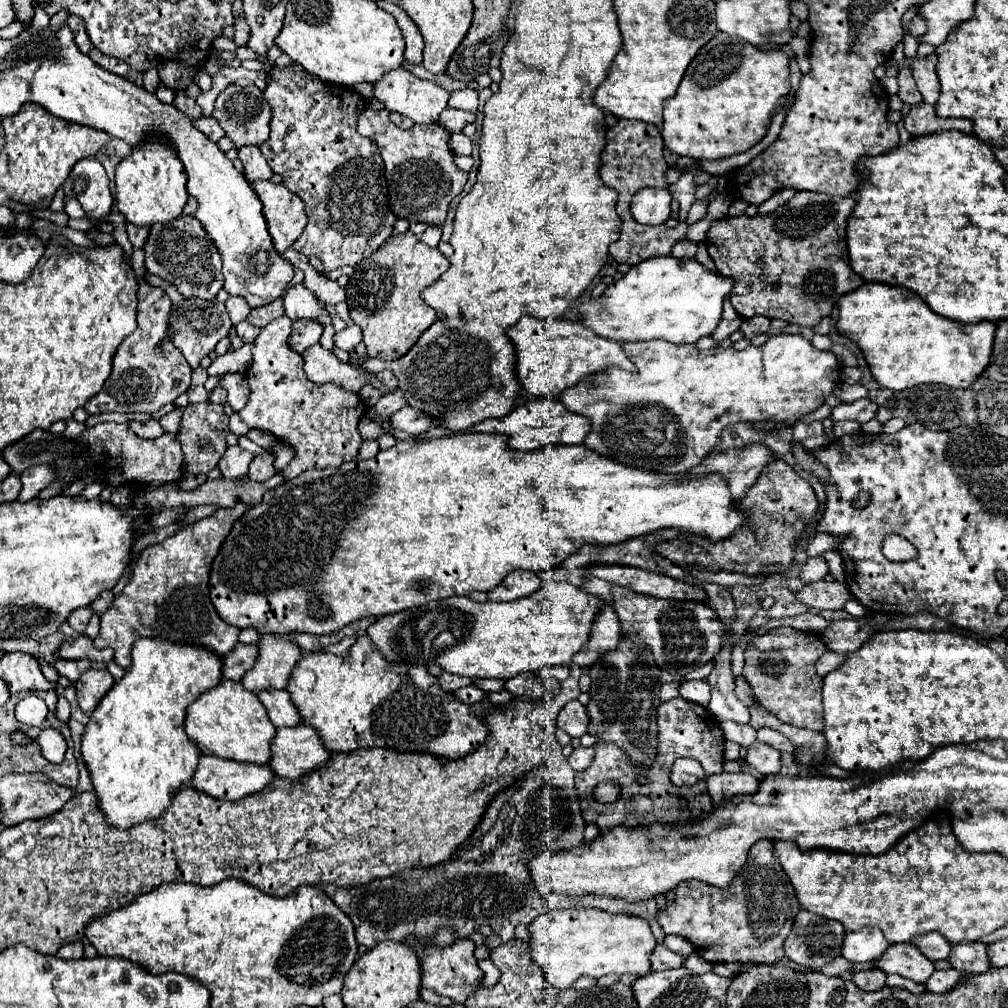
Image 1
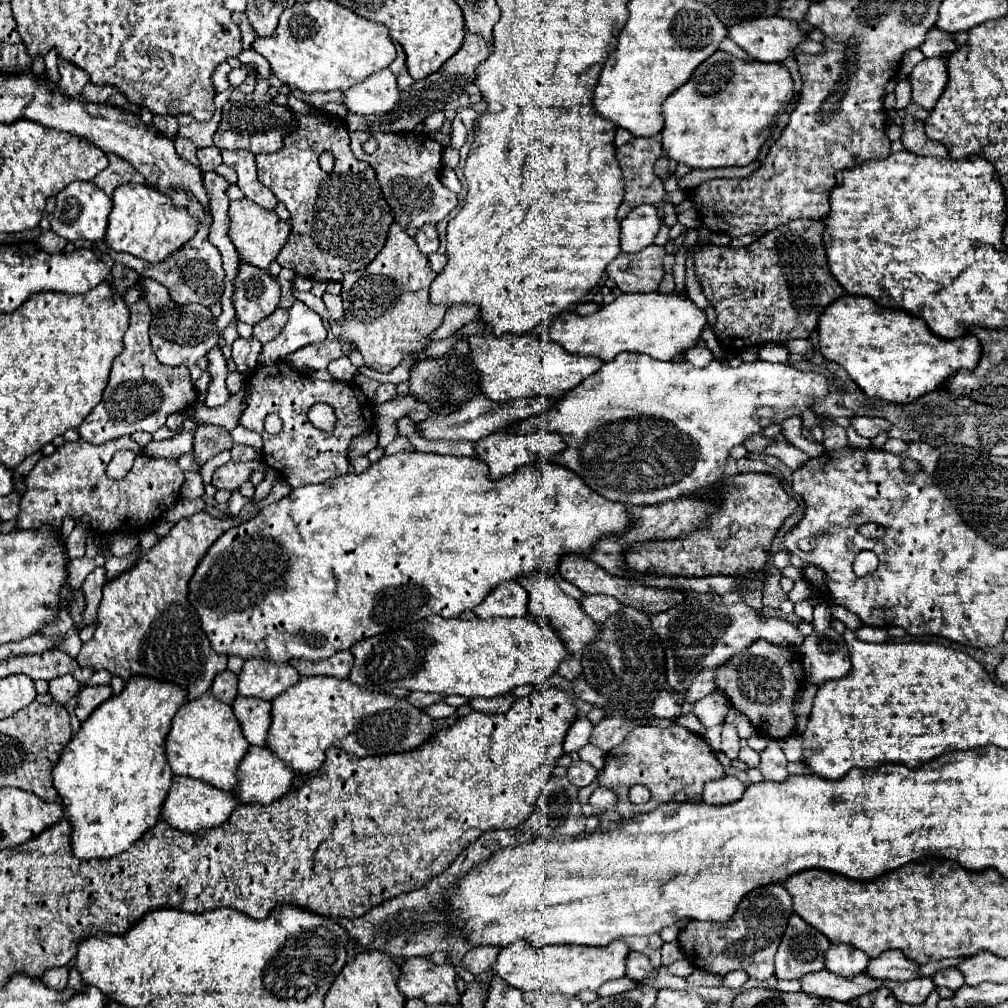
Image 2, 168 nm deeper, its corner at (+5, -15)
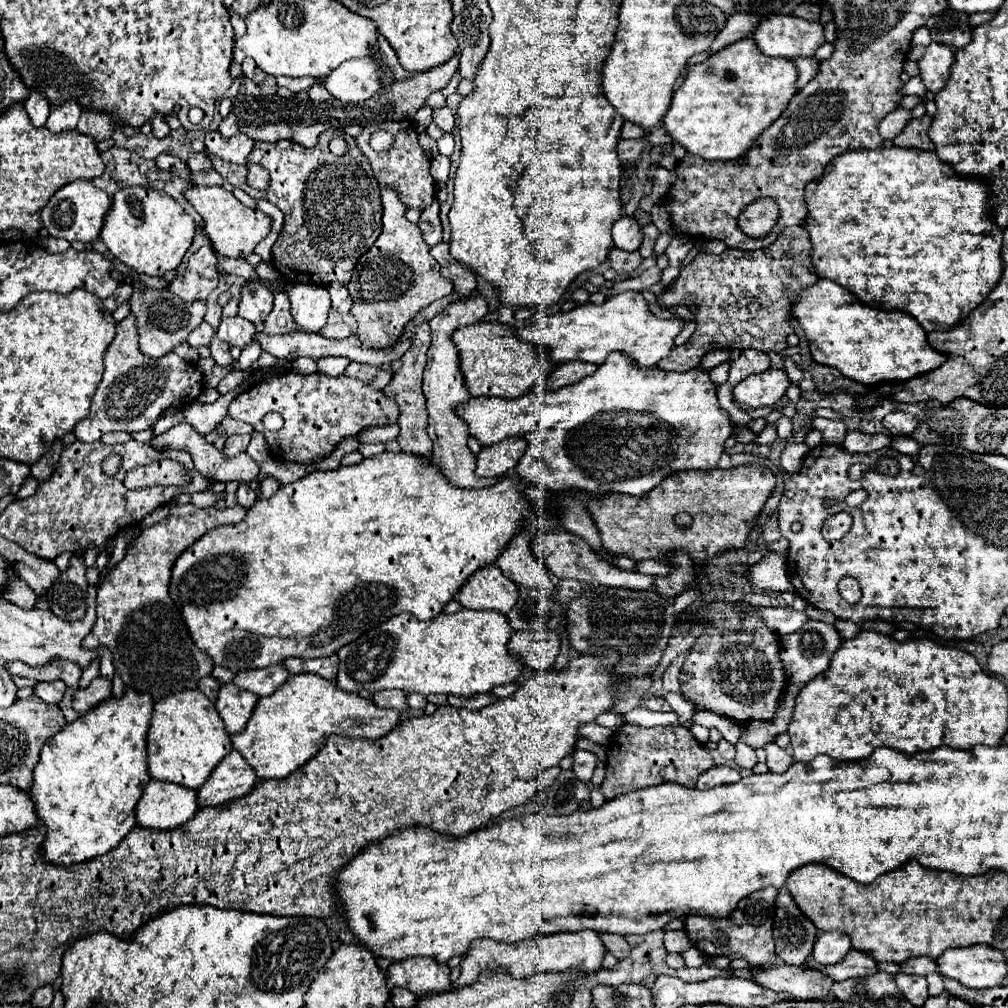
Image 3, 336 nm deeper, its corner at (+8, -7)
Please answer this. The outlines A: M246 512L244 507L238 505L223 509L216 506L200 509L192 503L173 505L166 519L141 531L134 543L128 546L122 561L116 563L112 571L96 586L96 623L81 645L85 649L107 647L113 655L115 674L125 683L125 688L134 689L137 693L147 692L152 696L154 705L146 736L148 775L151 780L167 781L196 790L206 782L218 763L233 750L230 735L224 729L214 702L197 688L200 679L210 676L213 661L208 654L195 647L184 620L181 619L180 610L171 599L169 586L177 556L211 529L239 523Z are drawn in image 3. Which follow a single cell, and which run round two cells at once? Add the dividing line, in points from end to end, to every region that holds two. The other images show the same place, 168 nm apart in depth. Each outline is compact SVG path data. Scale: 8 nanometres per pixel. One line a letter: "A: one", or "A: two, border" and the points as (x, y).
A: two, border (197, 688), (177, 690), (162, 696), (154, 702)

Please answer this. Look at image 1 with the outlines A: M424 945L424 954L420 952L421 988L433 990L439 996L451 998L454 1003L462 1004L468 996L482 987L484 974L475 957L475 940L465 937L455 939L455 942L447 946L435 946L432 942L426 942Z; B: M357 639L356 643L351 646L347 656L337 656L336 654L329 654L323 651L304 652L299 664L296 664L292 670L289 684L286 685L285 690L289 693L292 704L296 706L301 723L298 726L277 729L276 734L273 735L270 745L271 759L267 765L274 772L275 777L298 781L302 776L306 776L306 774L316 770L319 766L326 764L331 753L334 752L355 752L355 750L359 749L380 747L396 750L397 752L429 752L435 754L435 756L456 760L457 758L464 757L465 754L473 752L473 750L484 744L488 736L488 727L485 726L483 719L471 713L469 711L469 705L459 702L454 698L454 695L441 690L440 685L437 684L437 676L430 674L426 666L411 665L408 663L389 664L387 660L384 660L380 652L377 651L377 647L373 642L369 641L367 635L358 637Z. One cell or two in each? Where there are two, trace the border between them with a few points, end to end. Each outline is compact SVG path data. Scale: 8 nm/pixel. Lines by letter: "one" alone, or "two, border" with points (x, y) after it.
A: one
B: two, border (301, 723), (306, 723), (315, 731), (321, 744), (330, 753)

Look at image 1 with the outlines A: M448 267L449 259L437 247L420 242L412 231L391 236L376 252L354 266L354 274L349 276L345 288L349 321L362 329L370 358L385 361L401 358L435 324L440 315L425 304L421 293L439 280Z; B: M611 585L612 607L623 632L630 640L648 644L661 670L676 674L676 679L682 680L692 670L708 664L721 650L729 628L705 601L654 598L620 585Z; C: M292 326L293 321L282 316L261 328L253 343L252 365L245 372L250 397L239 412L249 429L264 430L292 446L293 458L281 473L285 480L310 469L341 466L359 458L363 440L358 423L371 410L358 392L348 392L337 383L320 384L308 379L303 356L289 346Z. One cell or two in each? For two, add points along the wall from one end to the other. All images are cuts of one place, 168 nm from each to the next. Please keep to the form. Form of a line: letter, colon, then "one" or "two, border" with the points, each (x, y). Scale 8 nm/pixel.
A: one
B: one
C: one

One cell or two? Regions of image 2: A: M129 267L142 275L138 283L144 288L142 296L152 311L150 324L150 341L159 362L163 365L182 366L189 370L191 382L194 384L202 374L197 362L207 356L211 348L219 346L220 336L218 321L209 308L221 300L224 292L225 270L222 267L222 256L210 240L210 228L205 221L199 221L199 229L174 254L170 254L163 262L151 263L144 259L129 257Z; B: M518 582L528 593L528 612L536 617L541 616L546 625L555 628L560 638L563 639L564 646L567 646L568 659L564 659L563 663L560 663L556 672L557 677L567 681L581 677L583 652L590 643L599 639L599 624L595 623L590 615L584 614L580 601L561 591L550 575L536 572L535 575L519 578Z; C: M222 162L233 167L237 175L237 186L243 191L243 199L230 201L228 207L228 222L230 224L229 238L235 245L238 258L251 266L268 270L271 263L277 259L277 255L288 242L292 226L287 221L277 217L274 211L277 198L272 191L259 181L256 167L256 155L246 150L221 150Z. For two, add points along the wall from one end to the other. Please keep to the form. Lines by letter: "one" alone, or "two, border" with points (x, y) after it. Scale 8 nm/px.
A: two, border (142, 277), (147, 276), (162, 284), (168, 295), (176, 302), (198, 302), (208, 308)
B: one
C: two, border (245, 197), (264, 209), (273, 210)

